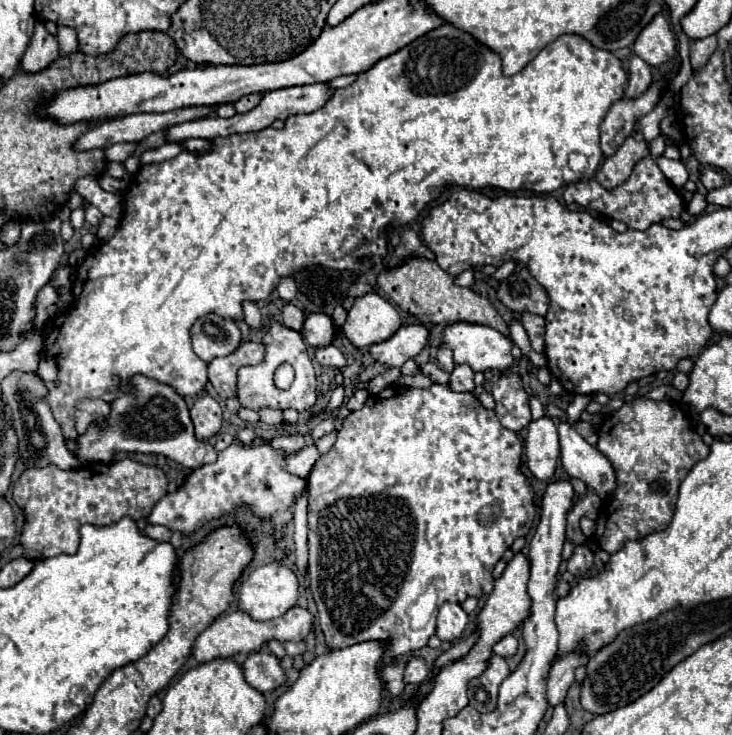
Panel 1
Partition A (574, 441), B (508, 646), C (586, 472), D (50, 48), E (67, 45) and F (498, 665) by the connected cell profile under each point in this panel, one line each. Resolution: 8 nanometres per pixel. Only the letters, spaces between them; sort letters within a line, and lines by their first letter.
A C
B
D
E
F

